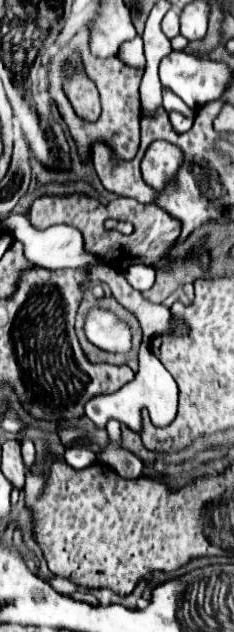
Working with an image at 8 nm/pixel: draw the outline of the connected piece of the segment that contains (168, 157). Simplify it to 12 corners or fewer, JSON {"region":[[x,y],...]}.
{"region":[[157,140],[141,161],[142,177],[161,191],[174,180],[181,148]]}

